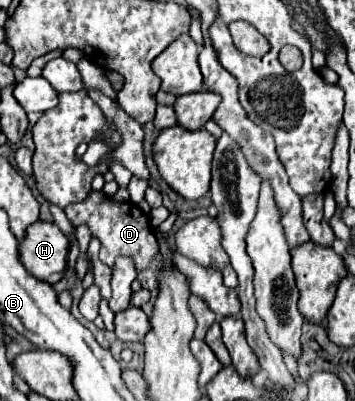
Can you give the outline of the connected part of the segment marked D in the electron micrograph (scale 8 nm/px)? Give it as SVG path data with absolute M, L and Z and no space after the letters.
M90 190L82 202L66 206L64 212L66 212L68 220L72 222L72 226L82 226L82 224L88 226L92 238L100 240L100 246L102 246L100 260L110 268L114 268L116 258L126 256L134 262L134 268L138 272L142 272L150 266L154 256L160 252L160 246L156 242L156 236L154 236L148 216L138 206L134 206L130 202L116 202L116 200L110 200L104 192Z

